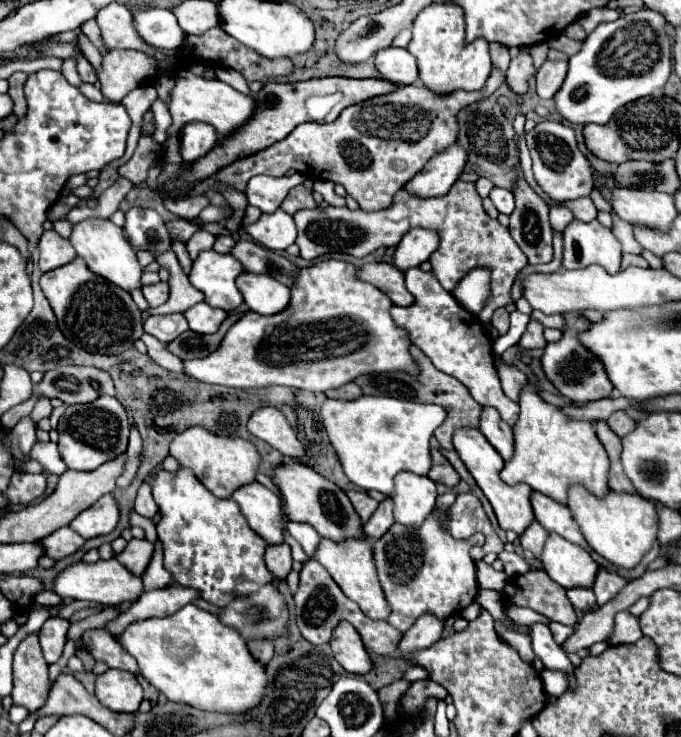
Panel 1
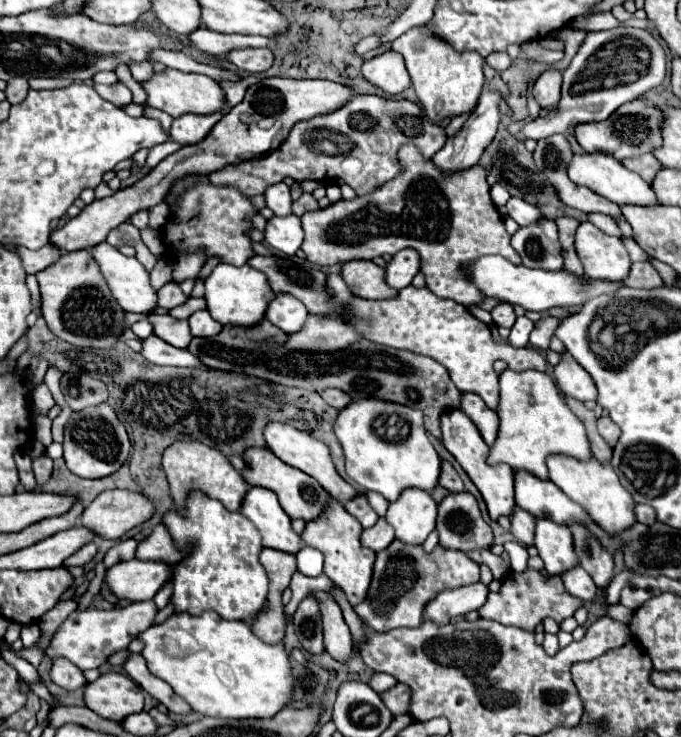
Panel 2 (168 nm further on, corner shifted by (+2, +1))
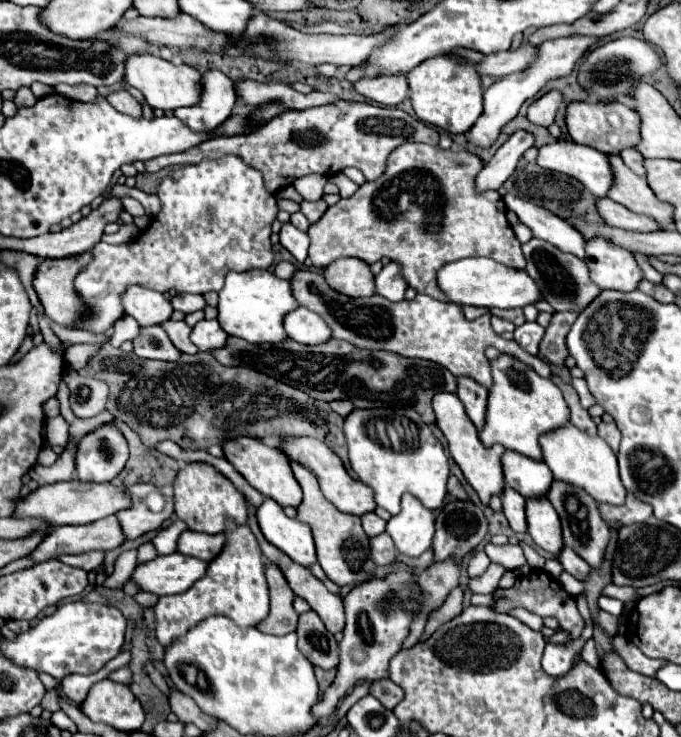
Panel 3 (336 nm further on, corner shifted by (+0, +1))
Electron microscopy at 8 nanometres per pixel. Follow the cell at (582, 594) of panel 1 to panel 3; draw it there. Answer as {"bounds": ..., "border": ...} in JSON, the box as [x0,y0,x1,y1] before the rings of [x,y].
{"bounds":[559,546,591,580],"border":[[[563,546],[563,550],[559,552],[559,562],[563,564],[565,572],[575,576],[577,580],[583,580],[591,570],[591,566],[575,550],[571,550],[569,546]]]}

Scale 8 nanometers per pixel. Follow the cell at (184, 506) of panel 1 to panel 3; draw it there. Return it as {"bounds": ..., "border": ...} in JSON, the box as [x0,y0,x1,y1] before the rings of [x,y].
{"bounds":[153,524,269,646],"border":[[[227,524],[227,544],[223,552],[209,564],[207,574],[193,584],[185,594],[163,596],[153,606],[155,612],[155,636],[159,644],[169,646],[173,640],[183,638],[193,626],[209,616],[221,614],[237,622],[239,626],[257,626],[269,614],[269,592],[263,572],[263,554],[257,546],[257,538],[249,526]]]}

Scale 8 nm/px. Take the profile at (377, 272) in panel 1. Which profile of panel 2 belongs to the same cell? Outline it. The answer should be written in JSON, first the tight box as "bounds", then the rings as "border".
{"bounds":[341,260,395,298],"border":[[[371,260],[345,262],[341,276],[347,282],[349,290],[359,298],[395,298],[395,290],[385,282],[385,268],[377,266]]]}

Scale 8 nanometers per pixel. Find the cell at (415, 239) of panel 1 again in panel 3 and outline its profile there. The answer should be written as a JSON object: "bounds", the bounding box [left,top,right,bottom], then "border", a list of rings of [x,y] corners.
{"bounds":[375,262,405,302],"border":[[[395,262],[383,266],[383,270],[375,276],[375,294],[383,296],[391,302],[399,302],[405,296],[405,280],[401,276],[401,268]]]}

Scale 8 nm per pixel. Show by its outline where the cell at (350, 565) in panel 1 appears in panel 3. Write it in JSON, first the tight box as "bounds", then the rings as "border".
{"bounds":[287,456,375,586],"border":[[[287,456],[287,460],[293,468],[293,476],[297,478],[297,482],[303,490],[303,500],[297,506],[297,518],[301,522],[309,524],[309,528],[313,532],[313,538],[315,538],[315,546],[317,546],[317,558],[319,558],[319,564],[325,570],[327,578],[333,580],[339,586],[365,582],[369,572],[375,568],[375,562],[373,562],[371,552],[369,552],[369,536],[365,534],[365,530],[361,526],[361,518],[337,510],[321,494],[321,488],[319,488],[319,482],[317,482],[315,474],[309,472],[307,468],[303,468],[299,462],[291,460],[289,456]]]}

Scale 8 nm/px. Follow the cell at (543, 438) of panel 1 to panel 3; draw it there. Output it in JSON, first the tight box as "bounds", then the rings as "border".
{"bounds":[479,354,569,460],"border":[[[509,354],[491,360],[491,370],[493,386],[489,388],[485,426],[479,430],[479,440],[485,446],[501,444],[509,450],[541,460],[539,436],[569,422],[569,408],[561,390],[549,378],[541,378],[533,368]]]}

